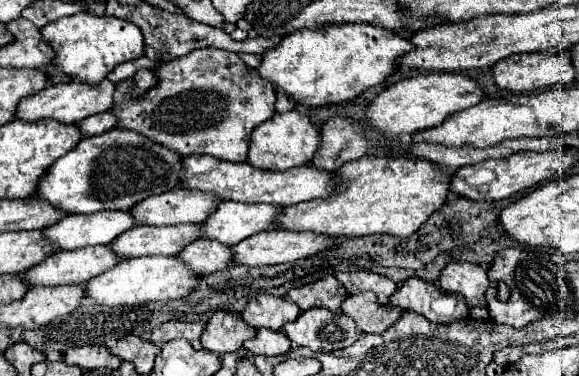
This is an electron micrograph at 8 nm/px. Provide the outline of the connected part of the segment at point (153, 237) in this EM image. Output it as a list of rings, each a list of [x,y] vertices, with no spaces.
[[[169,225],[169,227],[133,227],[117,235],[109,249],[119,259],[143,255],[177,255],[185,245],[199,239],[199,225]]]

